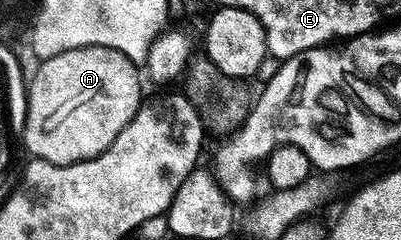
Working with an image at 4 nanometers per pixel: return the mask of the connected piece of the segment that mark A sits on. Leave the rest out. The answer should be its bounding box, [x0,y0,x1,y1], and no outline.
[25,46,143,166]

